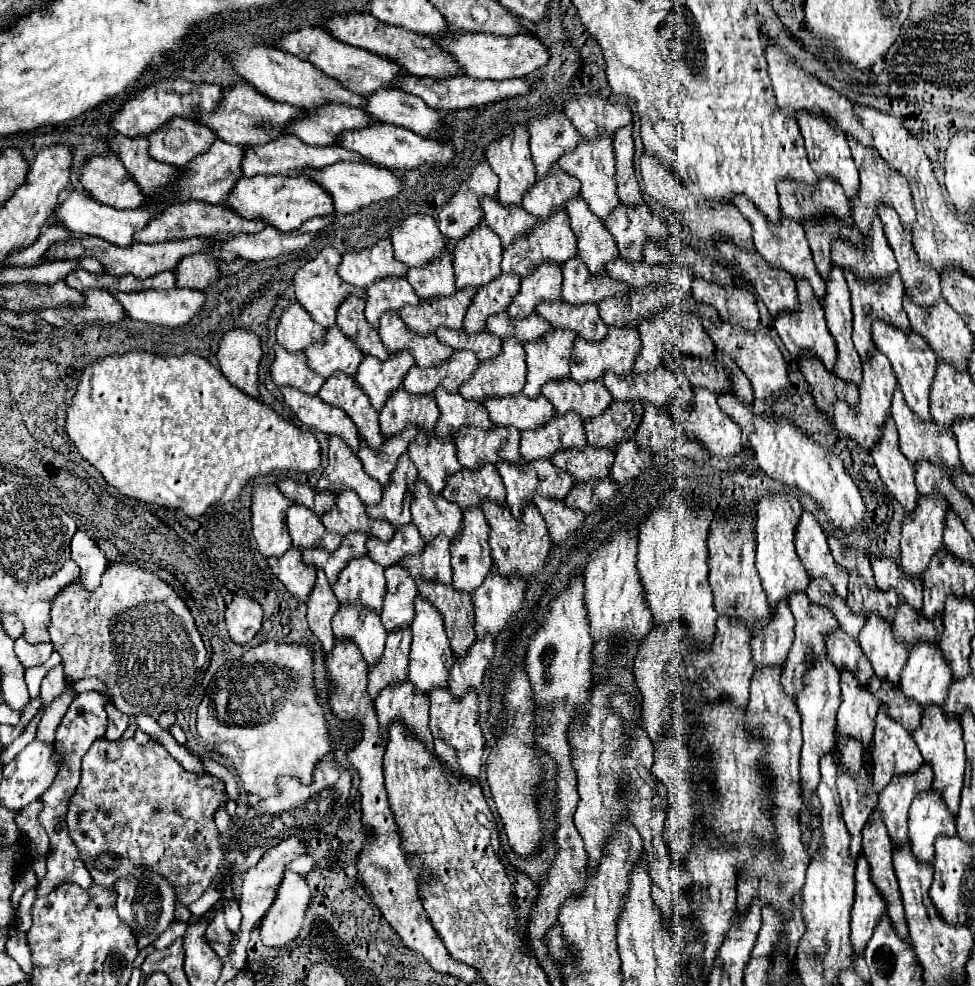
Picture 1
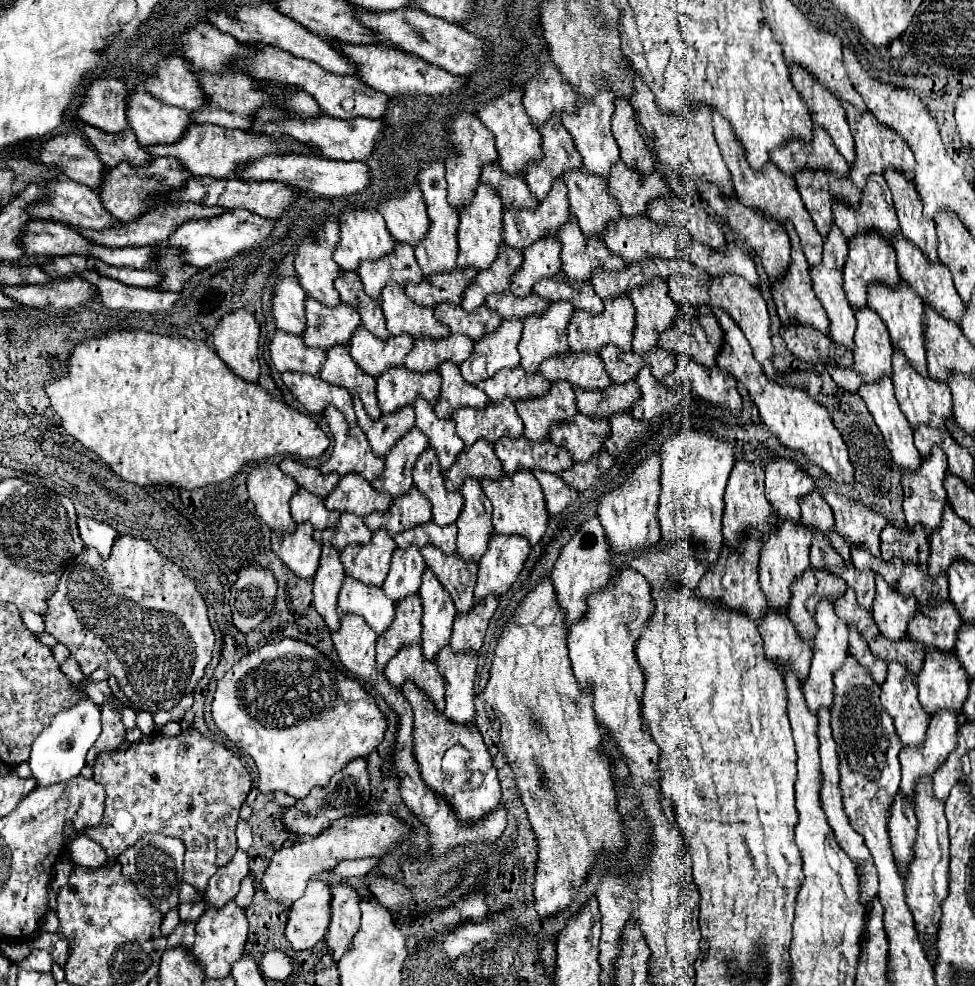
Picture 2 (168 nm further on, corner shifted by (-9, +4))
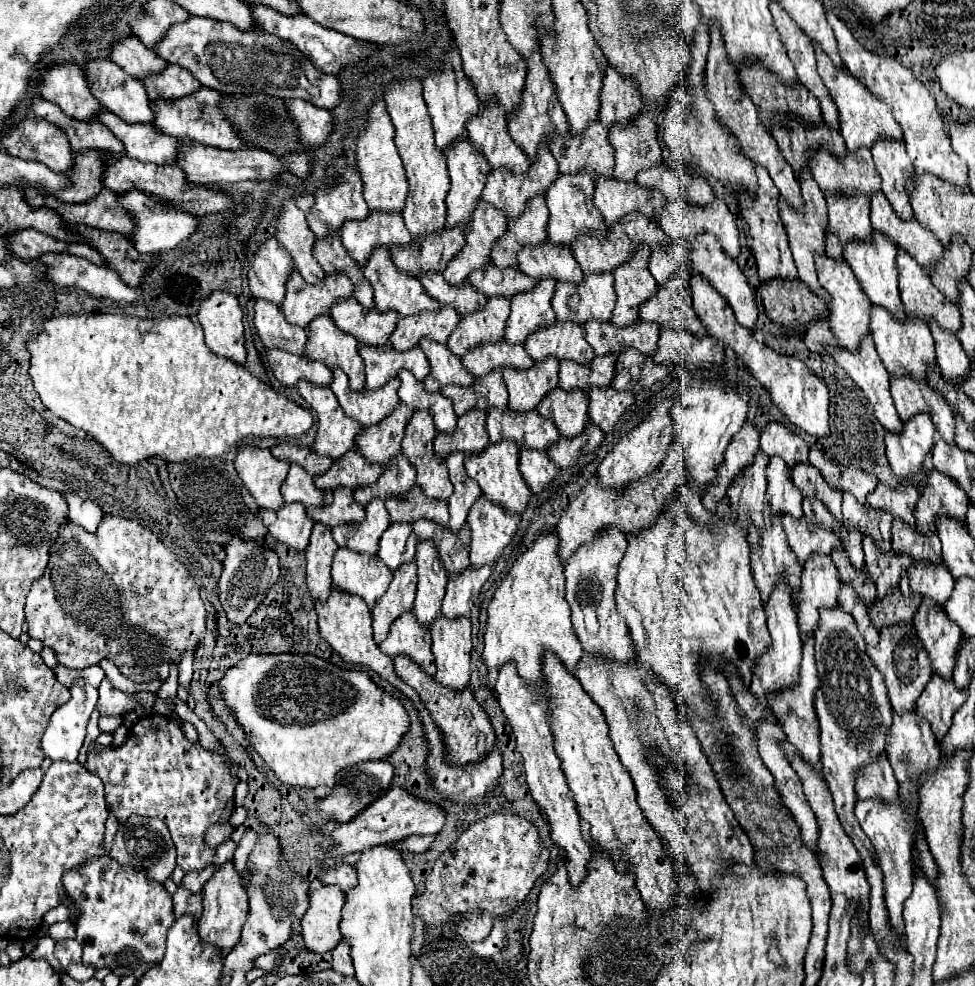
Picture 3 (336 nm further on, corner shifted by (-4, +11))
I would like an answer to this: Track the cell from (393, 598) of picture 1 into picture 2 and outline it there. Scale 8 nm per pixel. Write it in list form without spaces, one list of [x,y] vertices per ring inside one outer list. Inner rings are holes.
[[[409,545],[407,549],[395,549],[391,559],[391,569],[383,583],[383,591],[393,601],[413,595],[419,591],[423,571],[425,571],[425,561],[419,547]]]

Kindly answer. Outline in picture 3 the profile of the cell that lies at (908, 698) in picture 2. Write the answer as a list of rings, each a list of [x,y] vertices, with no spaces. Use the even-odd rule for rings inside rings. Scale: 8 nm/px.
[[[900,624],[900,628],[884,628],[880,632],[880,642],[876,648],[868,646],[866,648],[872,664],[882,672],[888,688],[888,696],[892,702],[892,708],[896,714],[906,714],[914,712],[914,704],[918,702],[918,696],[922,694],[922,688],[930,682],[932,670],[928,662],[928,654],[918,642],[918,636],[914,632],[912,624]]]

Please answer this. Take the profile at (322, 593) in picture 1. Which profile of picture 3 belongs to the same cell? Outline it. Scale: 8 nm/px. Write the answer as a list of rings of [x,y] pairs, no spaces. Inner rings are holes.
[[[314,524],[310,544],[306,548],[306,584],[314,602],[324,602],[332,592],[330,566],[336,550],[338,546],[332,540],[330,528],[324,524]]]

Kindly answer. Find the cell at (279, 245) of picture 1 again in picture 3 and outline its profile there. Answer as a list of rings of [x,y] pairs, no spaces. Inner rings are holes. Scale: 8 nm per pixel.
[[[124,192],[118,196],[118,202],[120,206],[124,206],[126,210],[130,210],[134,214],[134,222],[136,222],[136,230],[132,234],[132,240],[134,240],[134,246],[138,252],[170,252],[174,248],[178,248],[182,242],[190,240],[192,234],[196,234],[198,226],[202,224],[202,220],[194,214],[188,214],[188,212],[182,212],[166,202],[160,202],[160,200],[150,200],[150,196],[146,196],[144,192]]]

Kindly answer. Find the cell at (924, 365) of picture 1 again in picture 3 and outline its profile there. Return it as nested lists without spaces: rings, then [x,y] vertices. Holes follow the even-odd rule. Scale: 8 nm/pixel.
[[[880,232],[874,234],[874,240],[870,242],[862,242],[862,244],[846,244],[844,250],[844,258],[850,264],[854,276],[858,278],[864,294],[870,298],[872,304],[886,308],[888,312],[892,312],[898,320],[906,320],[906,312],[902,308],[902,300],[900,300],[900,288],[898,288],[898,266],[896,266],[896,244],[890,242],[886,236],[882,236]]]

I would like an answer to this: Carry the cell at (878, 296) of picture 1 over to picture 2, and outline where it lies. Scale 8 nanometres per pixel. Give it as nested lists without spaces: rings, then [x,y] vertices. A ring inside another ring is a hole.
[[[867,231],[863,235],[851,237],[849,255],[847,255],[847,261],[845,261],[845,267],[843,267],[843,289],[845,289],[849,303],[853,303],[855,307],[865,307],[867,285],[871,281],[883,281],[887,285],[895,285],[899,281],[895,261],[897,259],[895,259],[893,247],[887,243],[887,239],[883,239],[883,235],[879,235],[879,231]]]

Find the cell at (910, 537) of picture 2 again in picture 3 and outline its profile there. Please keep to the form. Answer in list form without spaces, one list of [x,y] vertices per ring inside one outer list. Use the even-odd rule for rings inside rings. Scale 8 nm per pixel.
[[[878,484],[878,488],[868,496],[868,506],[878,508],[878,510],[886,510],[892,516],[898,516],[900,520],[906,520],[906,524],[910,524],[910,528],[914,528],[916,524],[916,502],[920,498],[920,492],[916,488],[910,486],[900,486],[896,490]]]

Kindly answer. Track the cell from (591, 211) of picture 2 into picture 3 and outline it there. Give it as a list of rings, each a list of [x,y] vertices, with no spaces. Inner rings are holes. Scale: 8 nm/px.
[[[600,120],[590,124],[582,136],[554,136],[550,152],[554,154],[562,174],[578,174],[584,170],[594,178],[612,178],[614,150],[608,142],[608,128]]]

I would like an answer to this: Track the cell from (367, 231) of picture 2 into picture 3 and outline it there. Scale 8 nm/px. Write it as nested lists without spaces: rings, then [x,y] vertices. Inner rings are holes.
[[[338,158],[334,162],[334,166],[340,172],[340,182],[330,188],[316,190],[316,194],[314,194],[316,202],[306,216],[310,230],[316,234],[316,238],[328,238],[332,232],[340,232],[342,224],[346,220],[366,220],[366,216],[370,216],[370,208],[368,208],[366,200],[362,198],[362,180],[356,174],[356,170],[352,170],[344,158]]]

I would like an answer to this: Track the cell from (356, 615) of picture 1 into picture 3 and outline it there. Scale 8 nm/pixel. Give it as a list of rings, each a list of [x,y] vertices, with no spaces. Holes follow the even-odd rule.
[[[338,548],[338,552],[334,554],[334,562],[332,562],[332,584],[338,590],[350,592],[354,596],[360,596],[368,608],[374,608],[376,600],[382,598],[382,594],[386,592],[386,588],[390,586],[392,574],[390,570],[374,556],[362,556],[356,552],[350,552],[348,548]]]

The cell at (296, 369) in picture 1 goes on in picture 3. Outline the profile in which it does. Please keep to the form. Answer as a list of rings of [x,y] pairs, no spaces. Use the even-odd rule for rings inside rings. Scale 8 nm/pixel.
[[[258,300],[254,310],[254,326],[266,348],[280,348],[296,356],[304,354],[308,340],[304,328],[288,324],[282,310],[266,300]]]

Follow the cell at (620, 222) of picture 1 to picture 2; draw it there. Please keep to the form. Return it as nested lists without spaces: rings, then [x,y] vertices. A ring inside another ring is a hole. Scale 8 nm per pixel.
[[[621,159],[611,167],[609,191],[621,203],[621,213],[627,217],[647,211],[647,203],[669,195],[667,179],[659,173],[641,175],[629,169]]]

